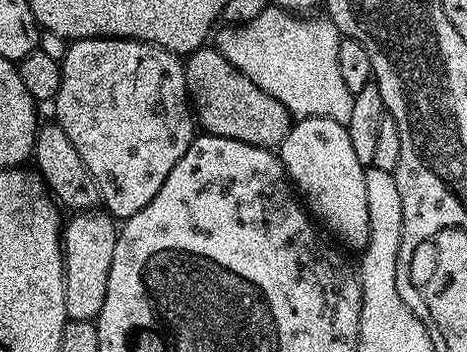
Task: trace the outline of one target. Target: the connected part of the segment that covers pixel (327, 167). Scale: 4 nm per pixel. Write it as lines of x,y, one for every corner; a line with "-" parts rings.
303,118
294,121
286,138
279,145
279,157
285,166
285,173
289,175
289,181
303,199
310,215
342,247
350,246
354,252
364,250
369,239
365,179
367,167
355,157
348,125
330,118

